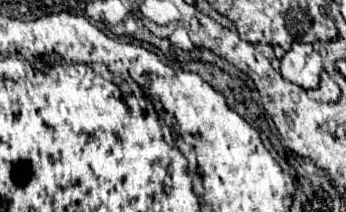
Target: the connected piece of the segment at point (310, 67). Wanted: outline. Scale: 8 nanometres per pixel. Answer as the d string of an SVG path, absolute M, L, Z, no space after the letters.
M293 43L281 59L281 75L285 81L303 89L315 89L319 85L319 73L323 63L319 53L309 43Z

